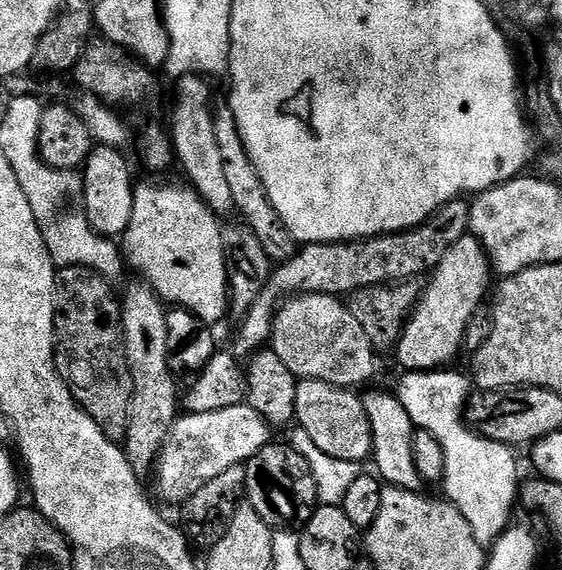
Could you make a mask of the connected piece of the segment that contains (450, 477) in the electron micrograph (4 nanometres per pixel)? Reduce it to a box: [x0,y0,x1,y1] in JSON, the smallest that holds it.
[394,369,518,549]

